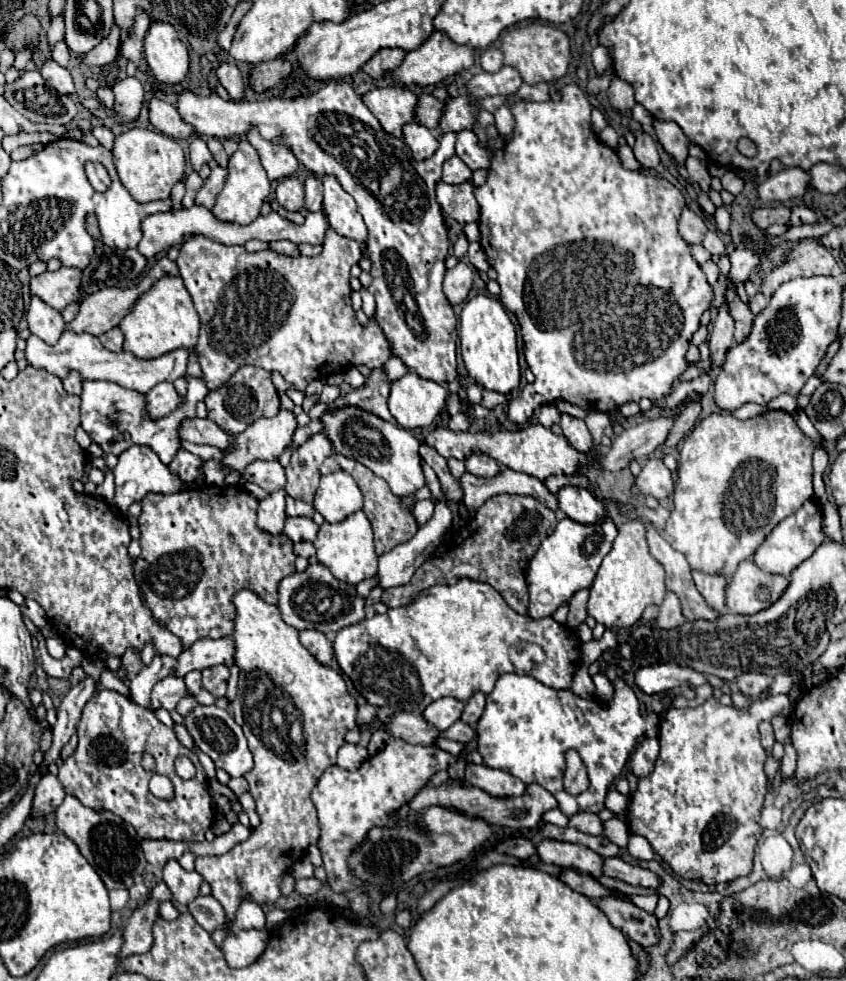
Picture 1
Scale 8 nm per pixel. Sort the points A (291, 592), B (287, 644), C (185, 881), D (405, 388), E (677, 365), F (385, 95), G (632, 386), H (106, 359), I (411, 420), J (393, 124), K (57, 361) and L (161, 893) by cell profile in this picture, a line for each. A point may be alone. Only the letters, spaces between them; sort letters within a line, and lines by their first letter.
A
B
C
D I
E G
F J
H K
L

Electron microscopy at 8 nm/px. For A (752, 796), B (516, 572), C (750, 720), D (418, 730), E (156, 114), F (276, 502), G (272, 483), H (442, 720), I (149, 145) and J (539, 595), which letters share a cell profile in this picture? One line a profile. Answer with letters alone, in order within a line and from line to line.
A C
B
D
E
F
G
H
I
J

